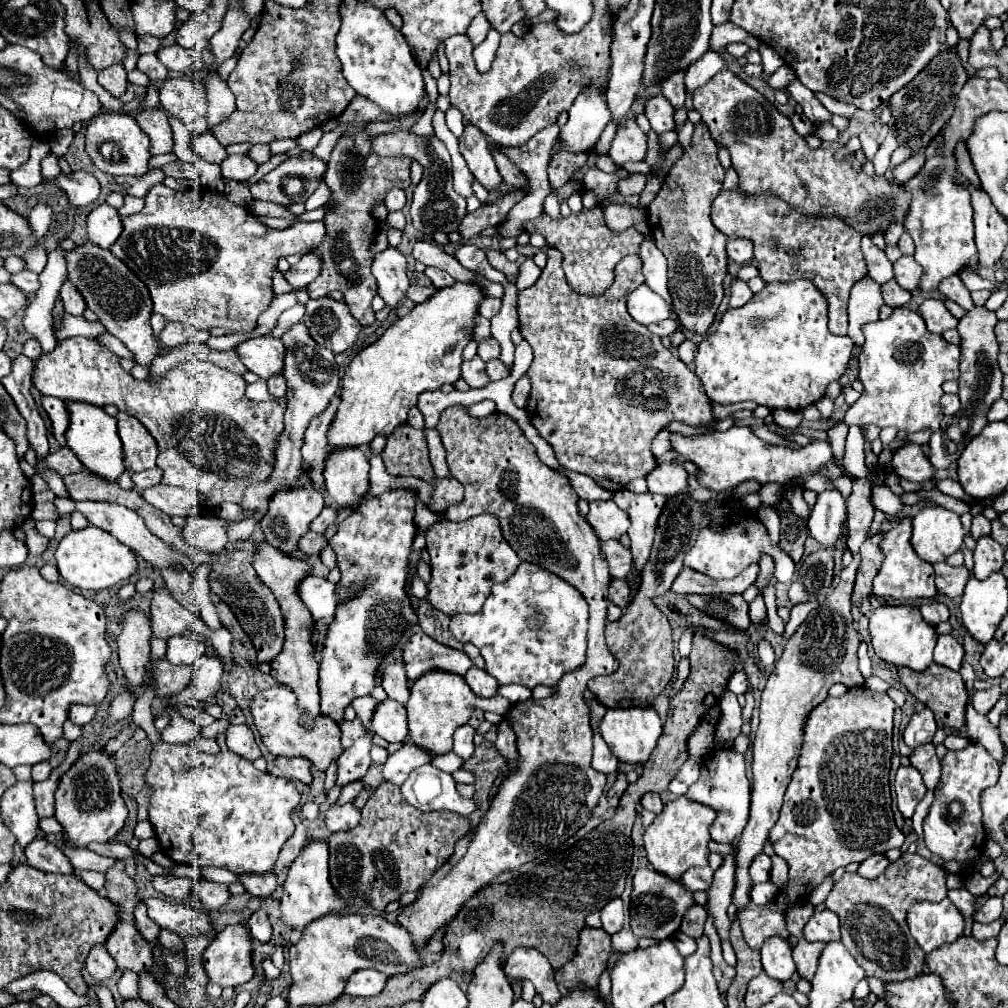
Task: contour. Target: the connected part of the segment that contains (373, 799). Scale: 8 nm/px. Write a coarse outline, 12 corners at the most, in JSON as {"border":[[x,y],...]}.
{"border":[[383,781],[329,837],[329,881],[383,911],[421,891],[467,837]]}

